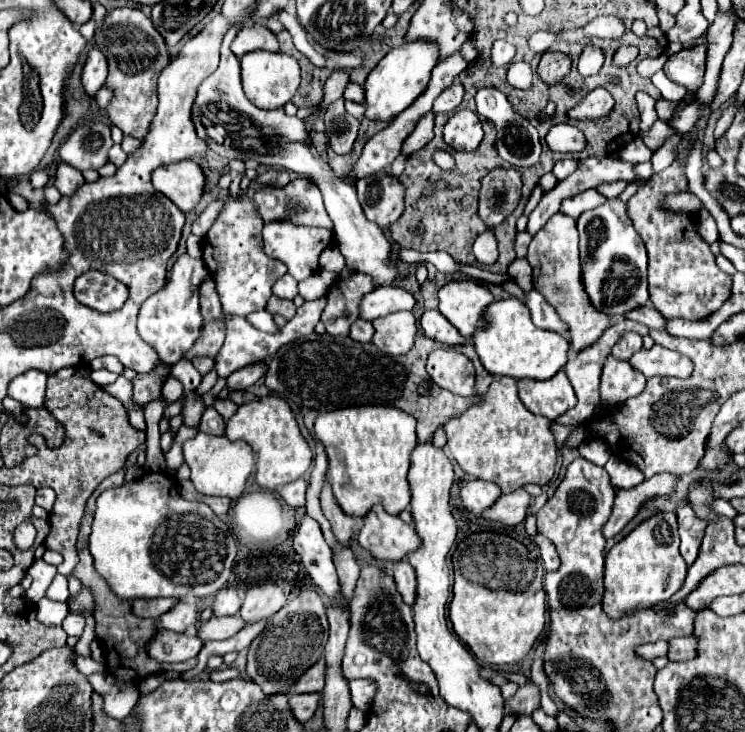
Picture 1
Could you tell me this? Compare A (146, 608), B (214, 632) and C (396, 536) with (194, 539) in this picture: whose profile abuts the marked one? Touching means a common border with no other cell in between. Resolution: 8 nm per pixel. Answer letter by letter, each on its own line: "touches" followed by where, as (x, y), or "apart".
A: touches (156, 598)
B: apart
C: apart

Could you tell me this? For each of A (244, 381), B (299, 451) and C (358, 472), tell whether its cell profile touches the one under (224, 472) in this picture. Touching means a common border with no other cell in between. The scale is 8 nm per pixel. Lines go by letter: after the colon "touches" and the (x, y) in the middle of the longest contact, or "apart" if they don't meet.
A: apart
B: touches (240, 440)
C: apart

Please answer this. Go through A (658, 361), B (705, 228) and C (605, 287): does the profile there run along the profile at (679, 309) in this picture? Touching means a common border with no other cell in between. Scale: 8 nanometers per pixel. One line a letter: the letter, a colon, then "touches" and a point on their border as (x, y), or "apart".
A: apart
B: touches (700, 235)
C: touches (643, 245)

